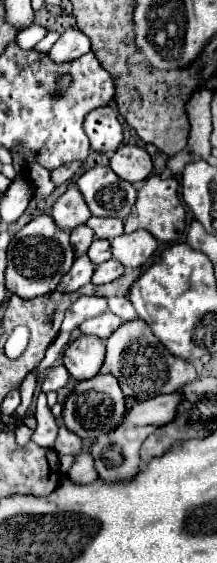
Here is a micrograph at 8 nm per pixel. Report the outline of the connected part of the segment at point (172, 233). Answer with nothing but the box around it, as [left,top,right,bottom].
[124,175,186,243]

